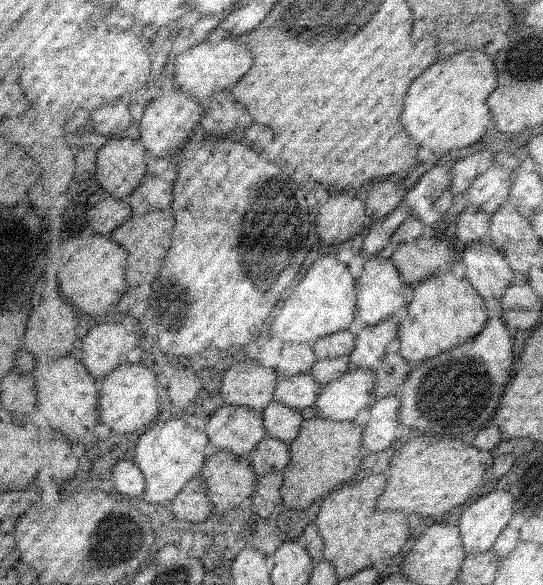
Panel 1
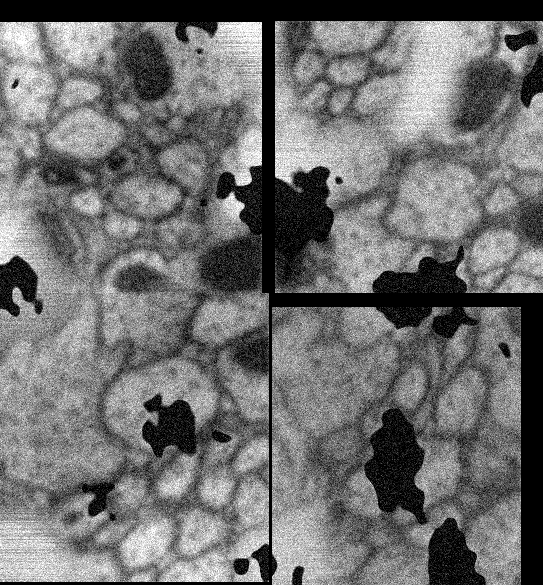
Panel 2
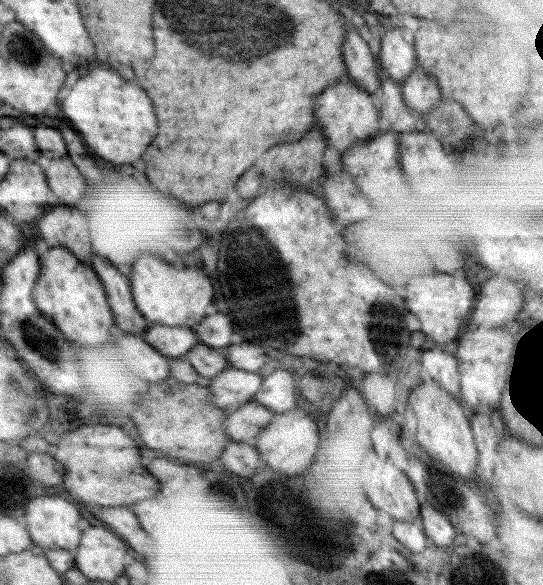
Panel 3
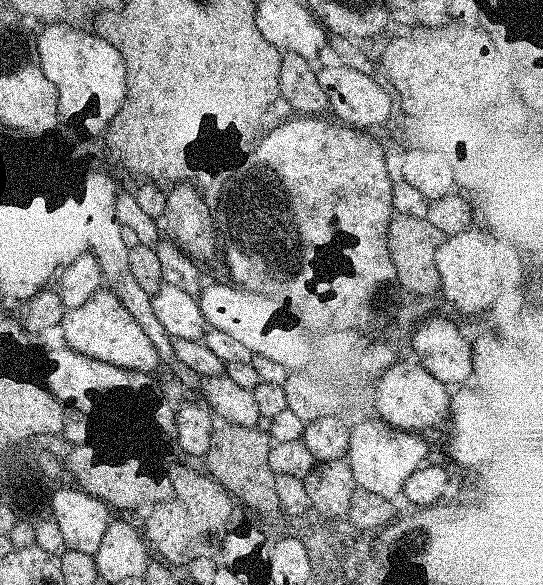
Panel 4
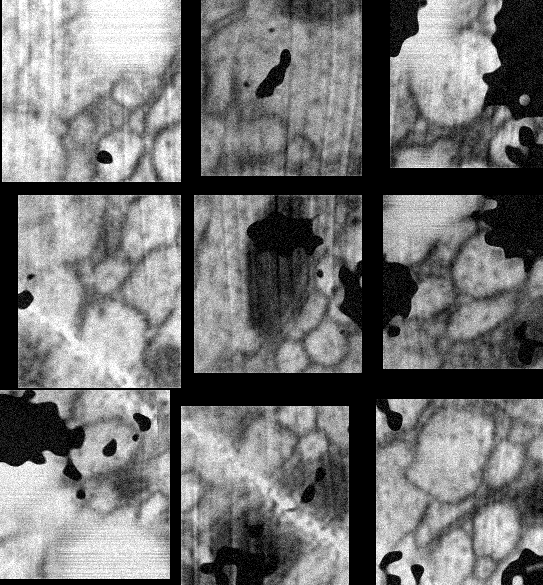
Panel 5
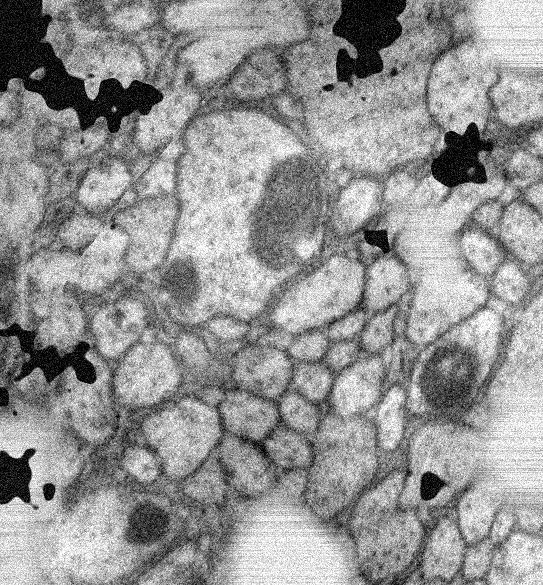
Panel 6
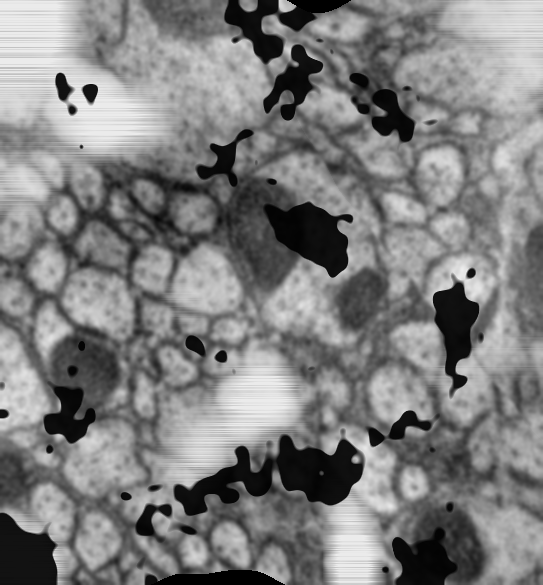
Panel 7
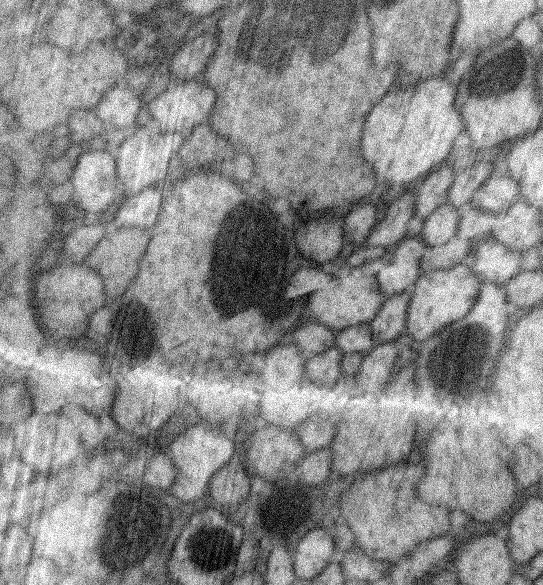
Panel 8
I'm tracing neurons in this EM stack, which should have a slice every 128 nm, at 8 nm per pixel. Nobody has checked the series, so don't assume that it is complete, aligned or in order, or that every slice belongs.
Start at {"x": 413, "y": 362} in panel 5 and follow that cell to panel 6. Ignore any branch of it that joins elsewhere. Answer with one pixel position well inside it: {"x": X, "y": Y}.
{"x": 346, "y": 459}

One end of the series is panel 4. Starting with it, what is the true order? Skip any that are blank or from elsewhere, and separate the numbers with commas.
4, 6, 1, 7, 8, 2, 3, 5

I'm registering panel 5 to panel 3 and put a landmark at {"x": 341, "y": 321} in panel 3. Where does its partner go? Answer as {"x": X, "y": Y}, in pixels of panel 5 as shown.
{"x": 214, "y": 310}

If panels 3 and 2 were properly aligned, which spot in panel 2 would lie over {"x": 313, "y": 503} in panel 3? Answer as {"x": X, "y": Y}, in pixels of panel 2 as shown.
{"x": 230, "y": 240}

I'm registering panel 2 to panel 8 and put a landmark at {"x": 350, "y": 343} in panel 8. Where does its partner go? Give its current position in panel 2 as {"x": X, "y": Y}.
{"x": 334, "y": 78}

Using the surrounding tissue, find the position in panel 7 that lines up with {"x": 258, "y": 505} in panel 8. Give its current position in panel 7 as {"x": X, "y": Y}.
{"x": 298, "y": 517}

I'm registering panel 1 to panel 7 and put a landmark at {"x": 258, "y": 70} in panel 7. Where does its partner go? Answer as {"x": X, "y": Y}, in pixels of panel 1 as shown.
{"x": 250, "y": 76}

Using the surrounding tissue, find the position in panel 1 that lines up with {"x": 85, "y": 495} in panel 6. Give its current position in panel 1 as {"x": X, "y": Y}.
{"x": 73, "y": 495}

